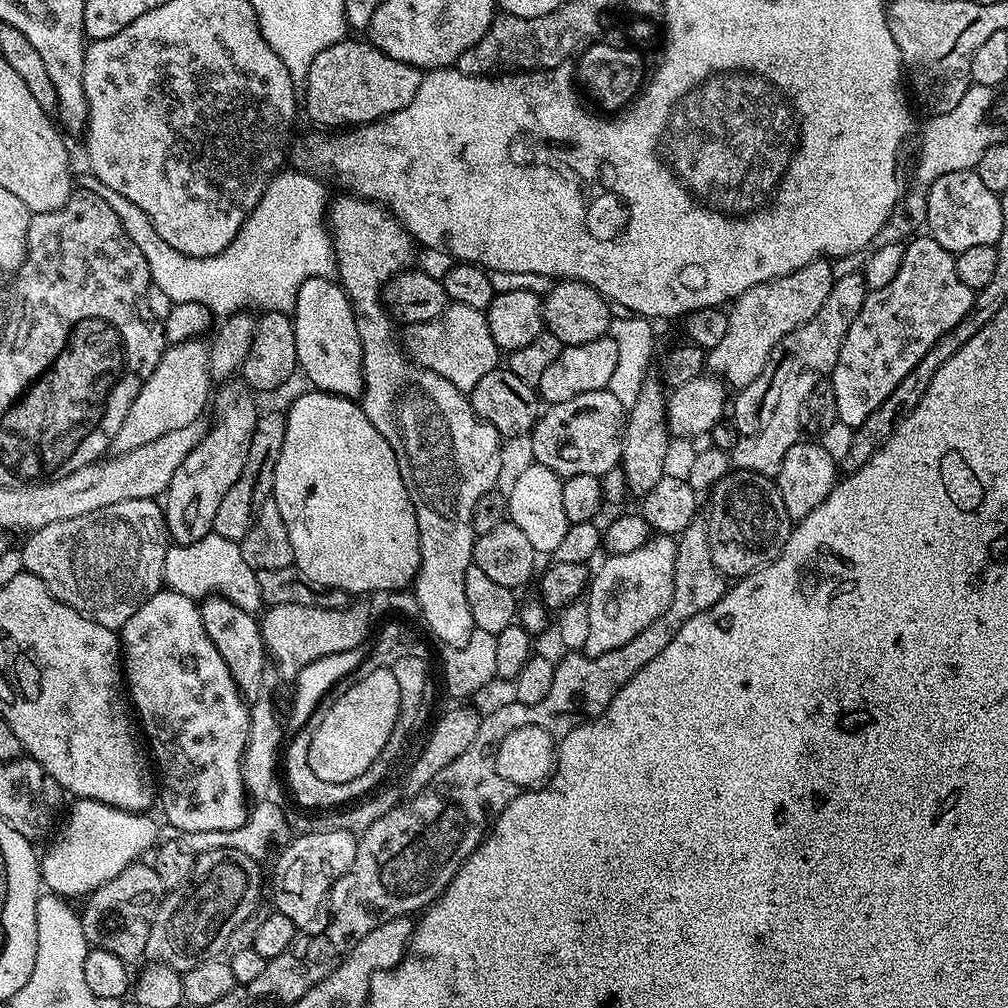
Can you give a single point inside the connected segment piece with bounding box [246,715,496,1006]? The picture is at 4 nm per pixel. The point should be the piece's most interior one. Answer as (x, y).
(404, 861)

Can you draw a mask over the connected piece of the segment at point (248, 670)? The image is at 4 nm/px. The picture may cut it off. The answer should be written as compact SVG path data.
M207 595L198 604L202 626L214 642L214 650L222 654L226 666L232 671L236 685L245 701L257 700L260 693L265 691L264 660L266 664L266 649L264 639L260 634L260 620L253 613L247 612L224 596Z

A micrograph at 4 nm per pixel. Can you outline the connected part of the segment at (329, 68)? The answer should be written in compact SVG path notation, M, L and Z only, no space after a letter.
M352 39L339 40L334 46L322 50L318 58L314 58L302 89L303 111L305 108L314 123L325 124L328 127L325 129L328 130L344 130L349 126L373 124L375 120L382 120L410 106L410 102L414 102L414 94L418 94L418 86L422 79L421 69L390 58L385 52L363 39L360 39L361 41Z

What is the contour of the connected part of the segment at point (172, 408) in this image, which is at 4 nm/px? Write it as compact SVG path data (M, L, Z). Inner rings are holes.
M200 338L169 343L158 366L154 366L154 374L150 374L142 390L138 390L138 398L130 402L130 410L126 410L126 418L122 418L122 426L118 426L118 434L112 439L111 451L119 454L138 450L138 446L146 446L146 442L154 442L162 438L162 434L170 434L170 430L190 426L190 422L205 415L204 407L210 404L213 388L208 369L208 344Z

